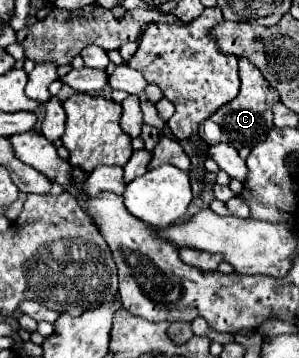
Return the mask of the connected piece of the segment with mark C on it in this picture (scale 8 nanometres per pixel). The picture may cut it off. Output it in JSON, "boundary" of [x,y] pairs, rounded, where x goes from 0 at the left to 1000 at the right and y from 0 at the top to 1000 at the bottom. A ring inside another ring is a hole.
{"boundary":[[[803,165],[803,226],[809,226],[809,243],[803,243],[796,271],[776,277],[769,288],[756,288],[749,299],[736,299],[716,321],[702,321],[669,349],[662,372],[696,405],[763,399],[789,416],[849,411],[856,399],[876,399],[890,388],[896,366],[916,355],[916,344],[910,344],[910,293],[930,288],[930,265],[829,165]]]}

